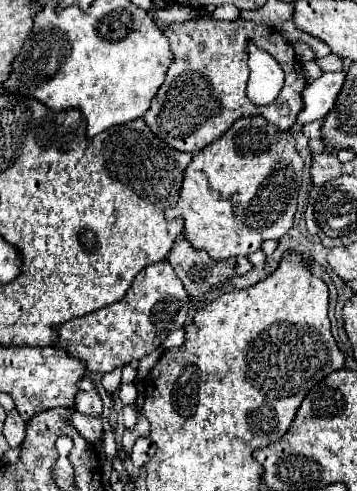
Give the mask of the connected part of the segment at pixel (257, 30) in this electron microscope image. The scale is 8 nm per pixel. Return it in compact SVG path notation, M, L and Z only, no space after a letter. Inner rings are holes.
M192 19L184 23L164 27L162 33L170 41L172 63L168 67L166 79L152 99L150 109L144 115L146 125L170 147L178 151L198 153L204 145L222 137L222 133L238 119L244 117L264 117L268 123L276 125L278 131L290 129L296 113L302 109L300 93L306 87L302 65L294 57L292 45L274 29L266 25L256 25L254 21L214 21L214 19ZM246 41L252 41L260 49L268 51L278 59L286 73L286 83L276 101L258 107L246 97L248 81L248 53ZM204 43L204 51L198 45Z

